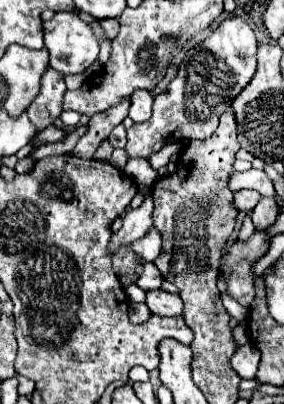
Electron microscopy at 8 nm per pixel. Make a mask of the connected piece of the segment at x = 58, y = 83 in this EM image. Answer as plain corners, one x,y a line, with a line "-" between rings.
48,67
42,75
42,85
38,91
38,97
28,107
28,117
36,125
38,131
52,125
52,121
62,113
62,97
66,93
64,75
56,69

